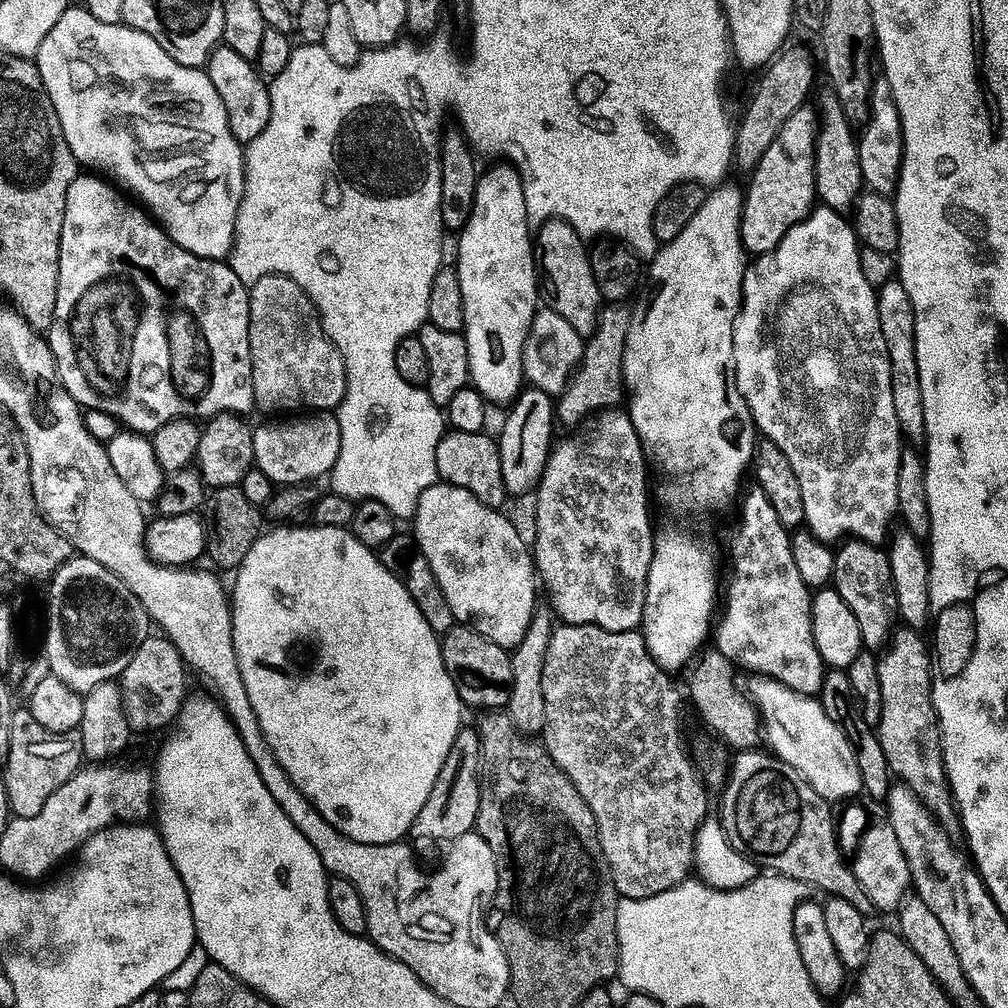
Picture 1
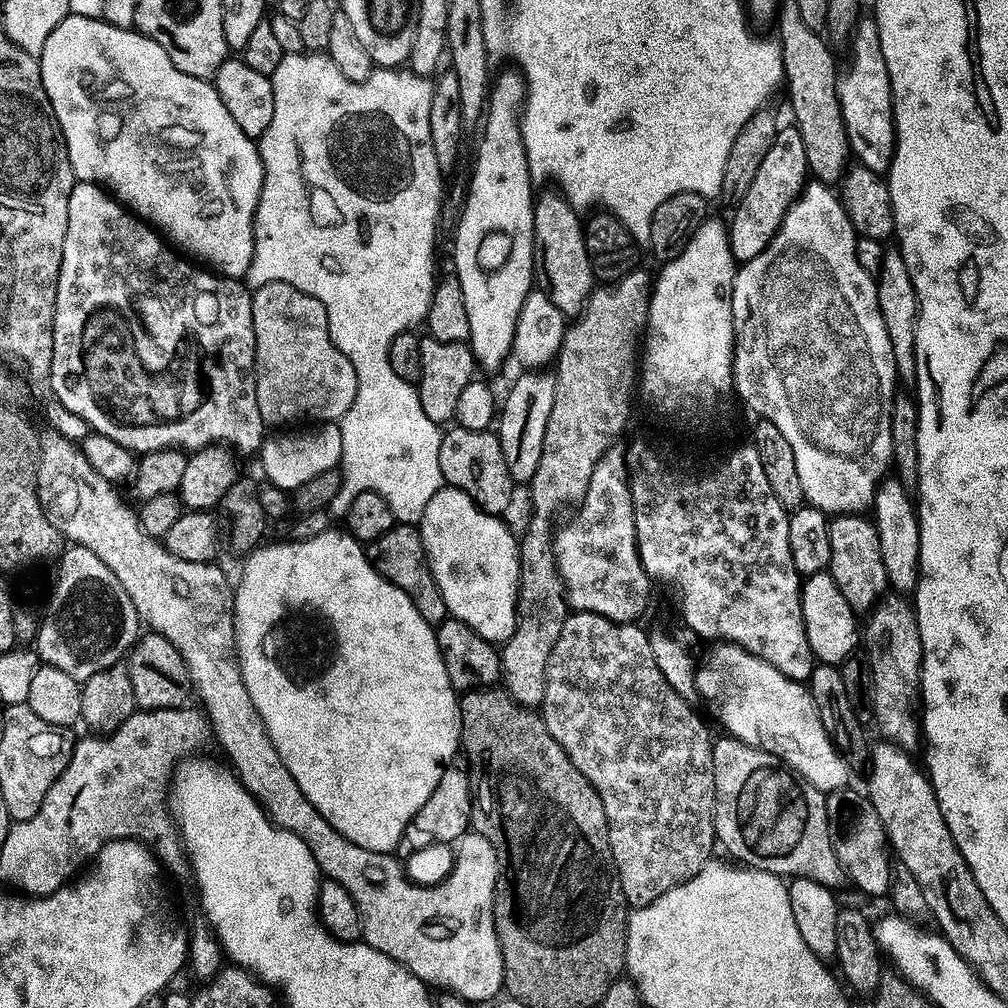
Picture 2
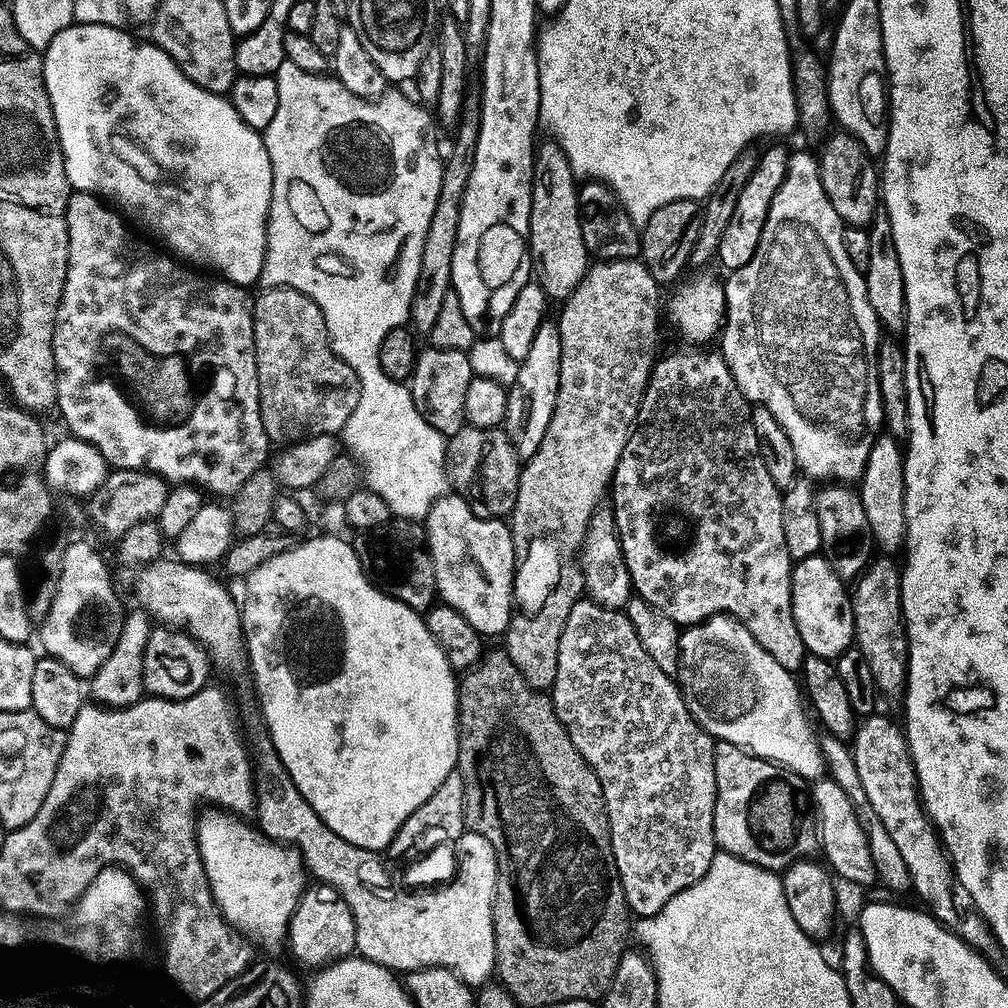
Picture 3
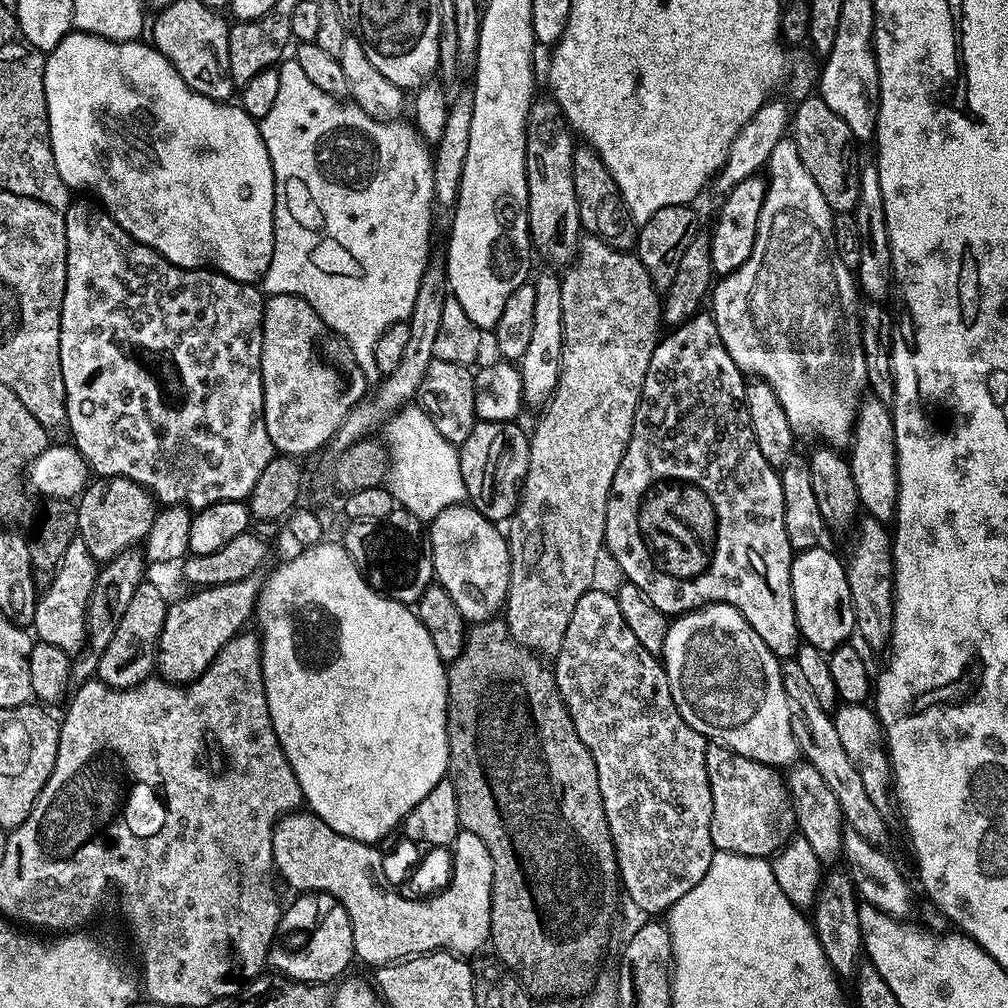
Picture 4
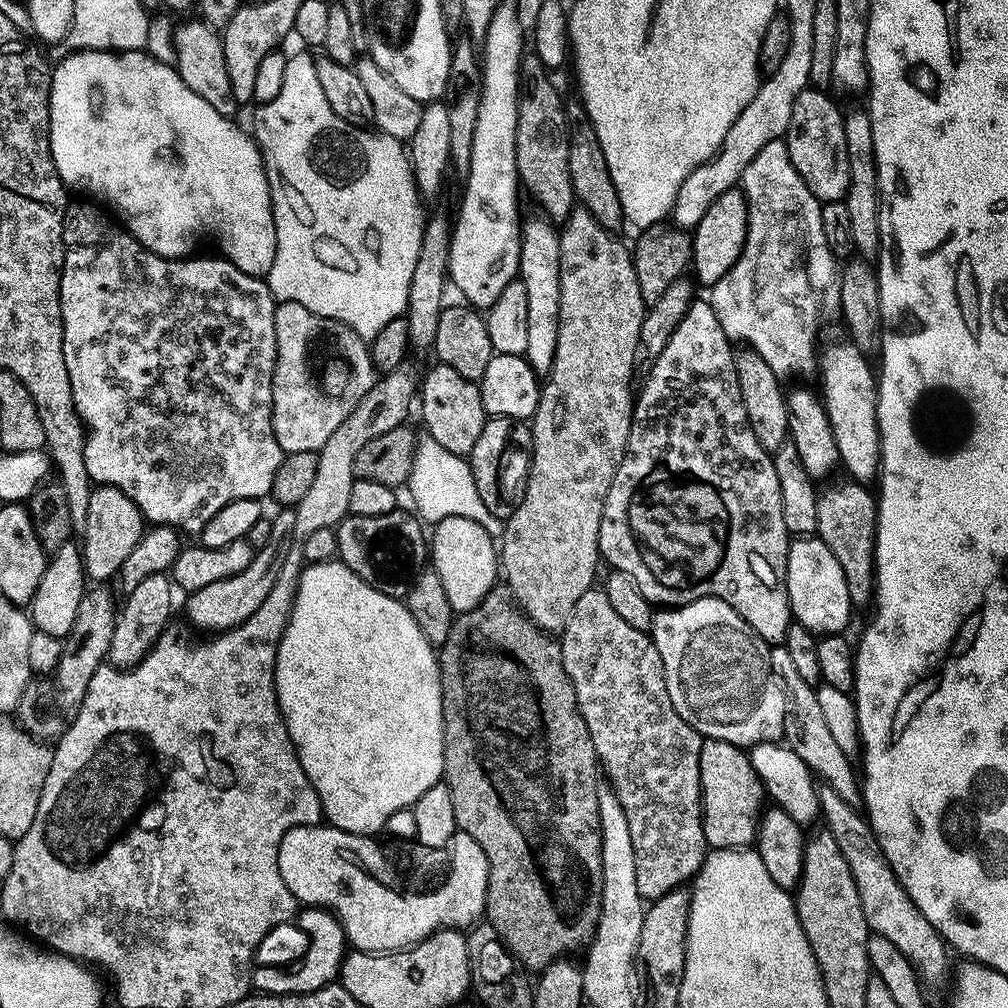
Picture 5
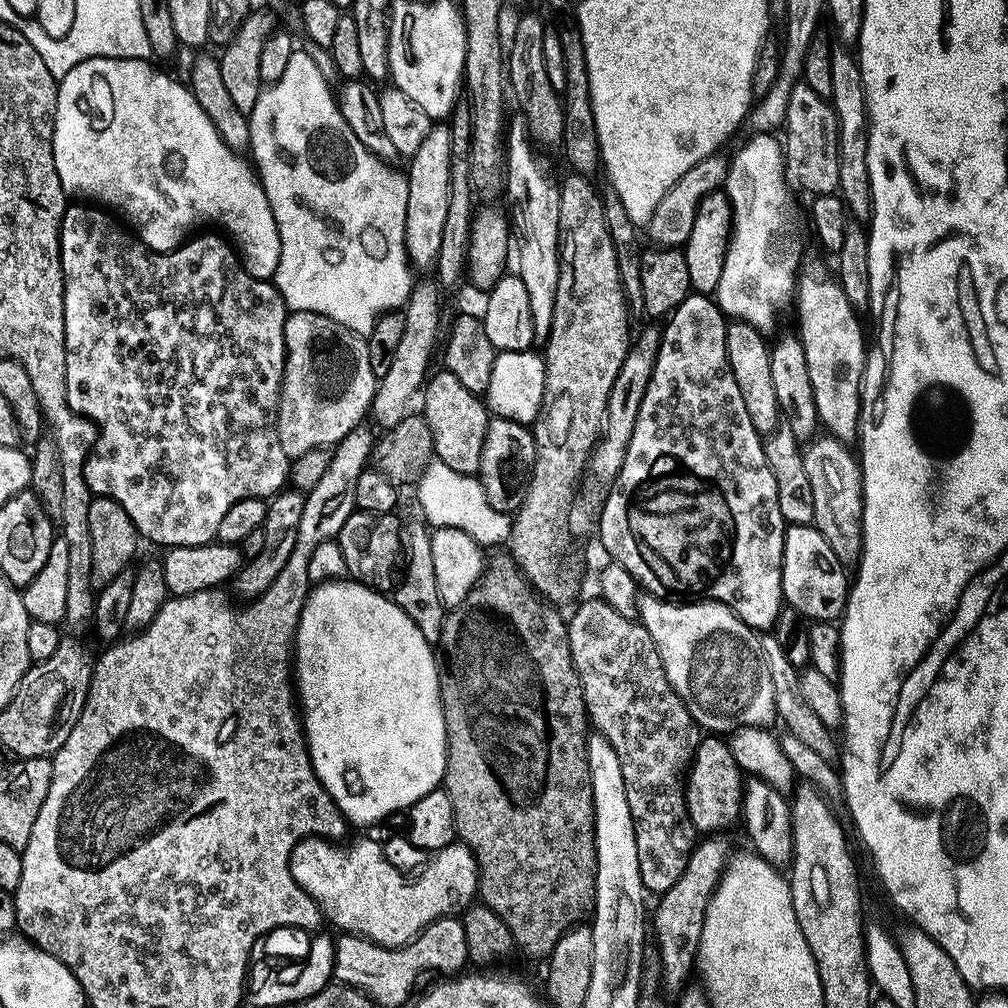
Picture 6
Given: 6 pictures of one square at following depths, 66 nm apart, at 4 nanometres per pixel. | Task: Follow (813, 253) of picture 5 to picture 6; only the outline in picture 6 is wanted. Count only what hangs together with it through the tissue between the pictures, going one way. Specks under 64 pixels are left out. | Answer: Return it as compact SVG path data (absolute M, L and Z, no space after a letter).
M756 134L749 144L744 144L736 152L732 164L726 168L726 191L732 203L732 238L728 242L726 266L722 270L722 282L714 294L714 299L732 322L743 322L754 326L761 333L776 324L776 315L784 303L793 299L797 291L797 272L801 267L800 244L792 233L792 220L788 217L788 188L790 181L786 171L786 148L776 141L772 134Z

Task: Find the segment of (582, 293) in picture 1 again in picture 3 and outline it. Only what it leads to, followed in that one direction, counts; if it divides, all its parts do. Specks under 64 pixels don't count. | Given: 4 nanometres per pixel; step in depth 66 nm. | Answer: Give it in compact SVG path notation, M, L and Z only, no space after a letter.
M555 142L541 143L536 153L536 173L532 179L530 238L532 263L538 266L538 282L549 301L563 302L578 290L590 267L586 238L582 238L580 189L566 154Z

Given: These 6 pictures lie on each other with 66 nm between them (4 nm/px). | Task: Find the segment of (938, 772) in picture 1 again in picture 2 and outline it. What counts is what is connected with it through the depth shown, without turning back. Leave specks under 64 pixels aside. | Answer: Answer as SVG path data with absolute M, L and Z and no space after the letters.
M889 594L880 603L872 609L870 615L867 617L868 625L865 623L862 628L862 644L866 649L868 647L868 668L872 671L872 708L876 711L876 724L880 727L880 732L887 740L887 743L898 744L905 750L913 750L912 748L921 747L922 744L922 716L918 709L922 704L922 693L920 691L920 683L922 682L922 674L924 673L924 647L922 646L922 634L920 633L920 627L916 621L916 614L913 605L909 603L903 595Z

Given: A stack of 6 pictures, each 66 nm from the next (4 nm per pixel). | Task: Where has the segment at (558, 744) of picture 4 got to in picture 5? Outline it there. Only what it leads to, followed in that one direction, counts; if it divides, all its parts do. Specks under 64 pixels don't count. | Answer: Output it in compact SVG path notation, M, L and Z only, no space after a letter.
M497 586L472 612L463 613L450 632L450 642L439 649L440 685L442 686L442 710L444 711L444 774L443 783L454 798L454 818L457 829L474 838L490 862L488 883L487 923L498 930L501 942L514 953L529 973L539 974L551 967L556 960L571 957L572 952L583 953L596 939L596 931L602 918L604 898L604 867L602 866L602 822L600 821L600 789L602 765L594 750L586 718L578 706L578 694L566 674L566 666L560 649L561 641L555 635L544 632L522 611L507 587Z

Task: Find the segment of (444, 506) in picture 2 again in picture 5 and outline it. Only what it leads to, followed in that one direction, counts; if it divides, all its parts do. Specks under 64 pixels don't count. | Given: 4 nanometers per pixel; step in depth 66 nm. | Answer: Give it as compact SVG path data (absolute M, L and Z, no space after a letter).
M446 518L435 525L433 532L436 533L430 536L430 560L442 578L442 586L446 586L446 598L450 598L450 606L457 614L472 612L497 587L496 579L501 579L497 541L478 522L468 518Z

